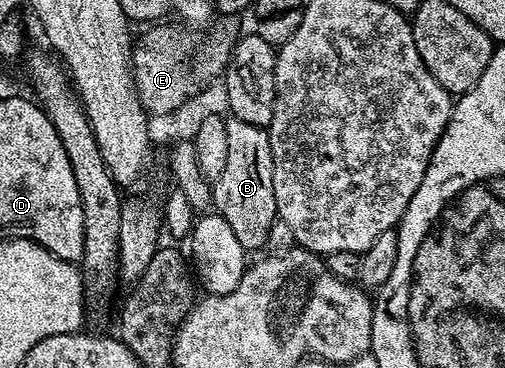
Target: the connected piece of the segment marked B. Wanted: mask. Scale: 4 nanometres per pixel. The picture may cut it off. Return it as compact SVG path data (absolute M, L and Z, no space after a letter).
M226 119L227 134L227 166L212 181L212 207L215 212L227 220L232 233L239 238L240 245L246 250L252 248L265 248L269 240L269 231L273 224L278 223L277 207L275 206L275 186L273 185L273 155L271 154L271 142L269 133L259 126L251 126L251 122Z

